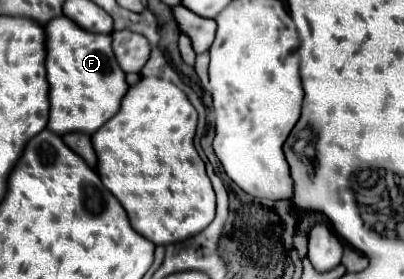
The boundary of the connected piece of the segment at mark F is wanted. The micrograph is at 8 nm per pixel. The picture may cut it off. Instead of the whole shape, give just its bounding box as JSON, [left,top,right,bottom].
[45,16,129,136]

